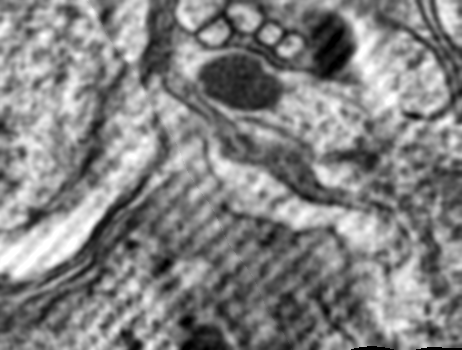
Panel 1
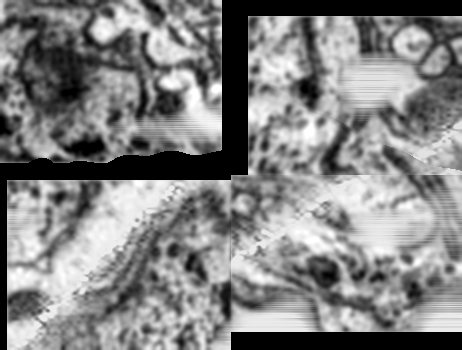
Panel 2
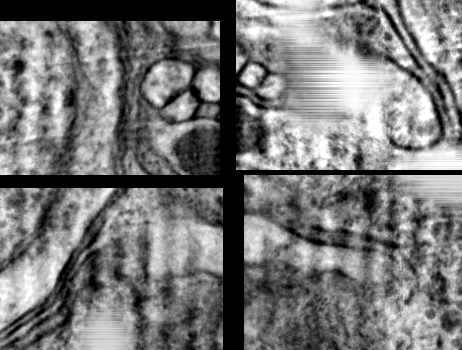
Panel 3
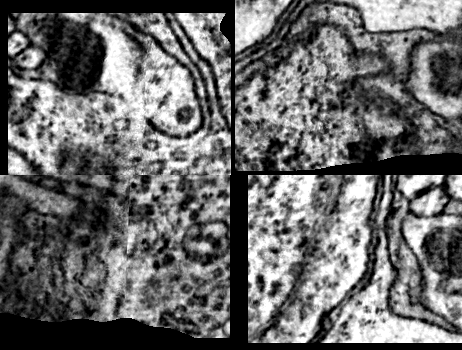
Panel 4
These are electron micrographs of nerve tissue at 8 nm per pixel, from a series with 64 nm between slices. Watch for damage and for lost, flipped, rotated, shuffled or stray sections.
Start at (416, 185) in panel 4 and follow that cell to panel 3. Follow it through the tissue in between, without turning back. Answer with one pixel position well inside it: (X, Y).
(167, 79)

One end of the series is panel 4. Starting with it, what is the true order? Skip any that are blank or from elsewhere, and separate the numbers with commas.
4, 3, 1, 2

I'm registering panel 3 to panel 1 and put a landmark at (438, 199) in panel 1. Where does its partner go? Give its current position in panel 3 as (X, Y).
(442, 233)

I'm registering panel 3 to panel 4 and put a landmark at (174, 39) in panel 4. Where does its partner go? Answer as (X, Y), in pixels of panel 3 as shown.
(408, 53)

